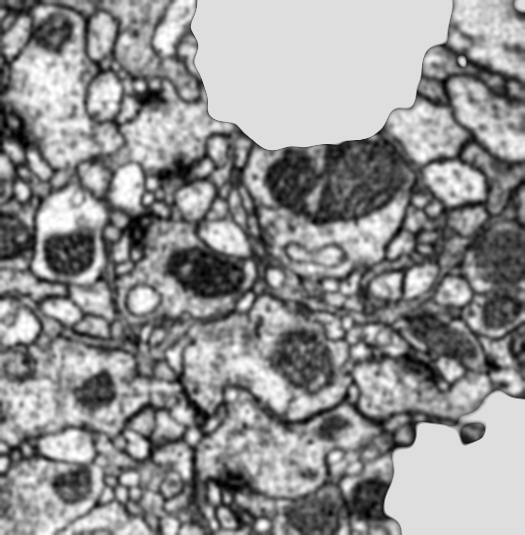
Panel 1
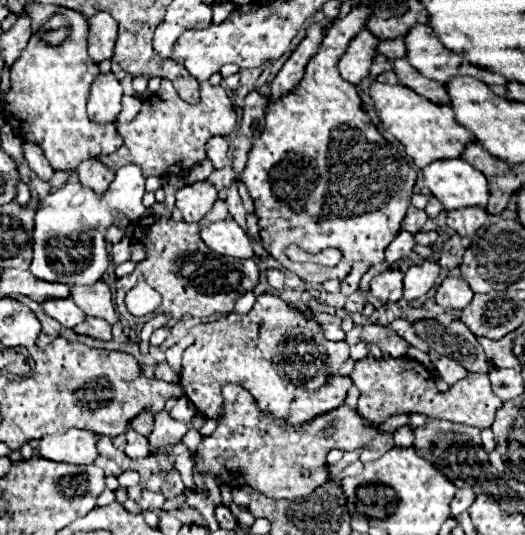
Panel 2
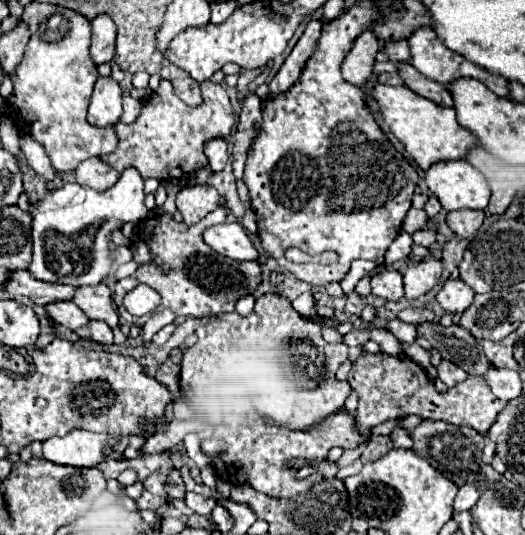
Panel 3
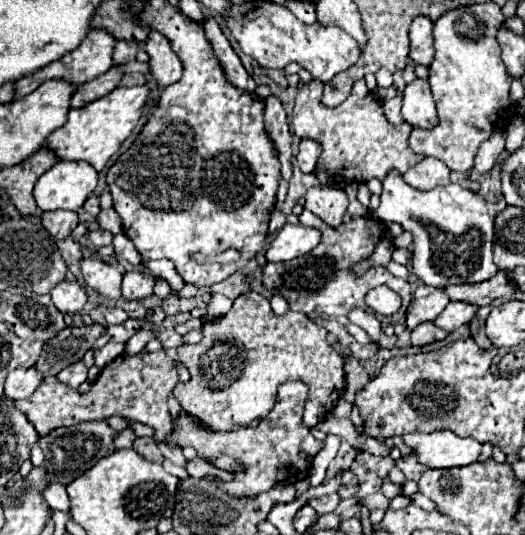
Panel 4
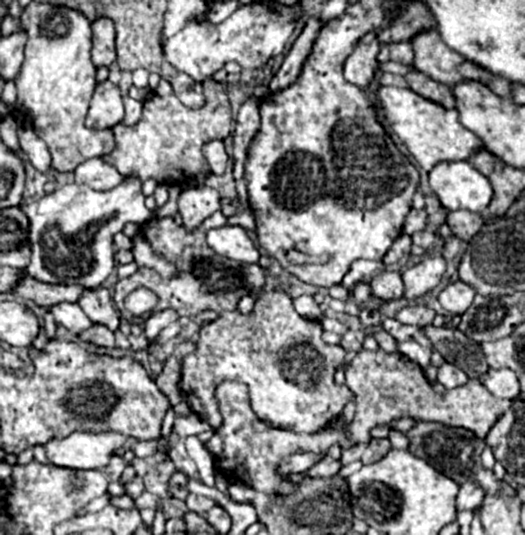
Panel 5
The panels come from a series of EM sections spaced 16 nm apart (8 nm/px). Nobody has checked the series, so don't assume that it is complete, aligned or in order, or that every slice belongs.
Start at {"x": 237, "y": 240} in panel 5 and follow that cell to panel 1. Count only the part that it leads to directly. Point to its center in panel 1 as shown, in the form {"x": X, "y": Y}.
{"x": 227, "y": 238}

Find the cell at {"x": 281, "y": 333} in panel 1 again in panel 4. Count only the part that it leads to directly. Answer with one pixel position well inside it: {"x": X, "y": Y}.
{"x": 235, "y": 371}

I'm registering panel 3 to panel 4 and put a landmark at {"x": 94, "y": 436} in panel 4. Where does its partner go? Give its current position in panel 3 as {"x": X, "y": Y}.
{"x": 430, "y": 436}

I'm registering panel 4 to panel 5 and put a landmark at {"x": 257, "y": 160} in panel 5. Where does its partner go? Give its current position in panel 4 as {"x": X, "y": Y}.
{"x": 267, "y": 160}

